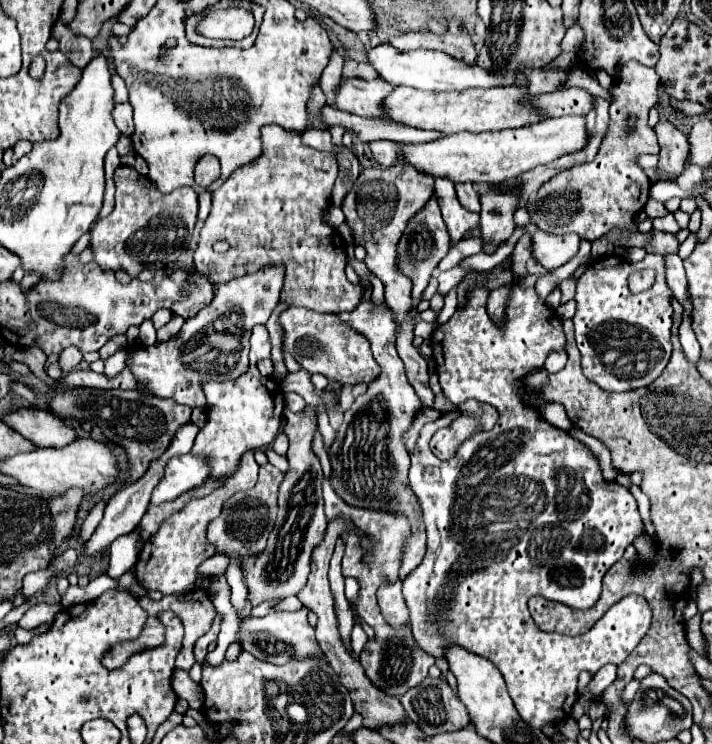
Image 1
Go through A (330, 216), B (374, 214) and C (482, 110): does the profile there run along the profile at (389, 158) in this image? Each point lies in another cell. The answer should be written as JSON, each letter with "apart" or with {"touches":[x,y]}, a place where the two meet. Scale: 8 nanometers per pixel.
{"A":"apart","B":{"touches":[414,165]},"C":{"touches":[494,131]}}

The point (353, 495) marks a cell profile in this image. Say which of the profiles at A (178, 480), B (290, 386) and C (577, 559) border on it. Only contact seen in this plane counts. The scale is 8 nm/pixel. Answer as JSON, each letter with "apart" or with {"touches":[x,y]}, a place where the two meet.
{"A":"apart","B":{"touches":[332,438]},"C":{"touches":[422,515]}}

